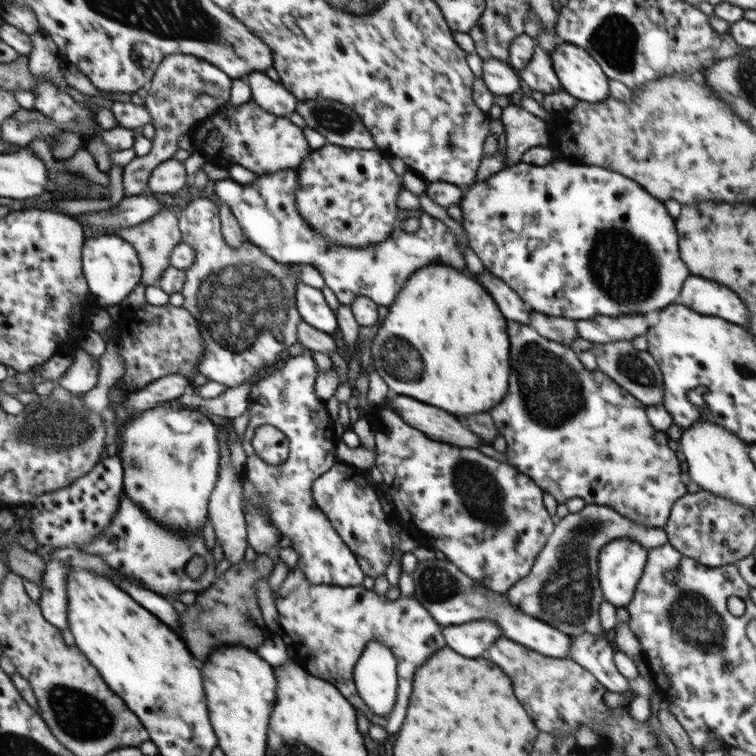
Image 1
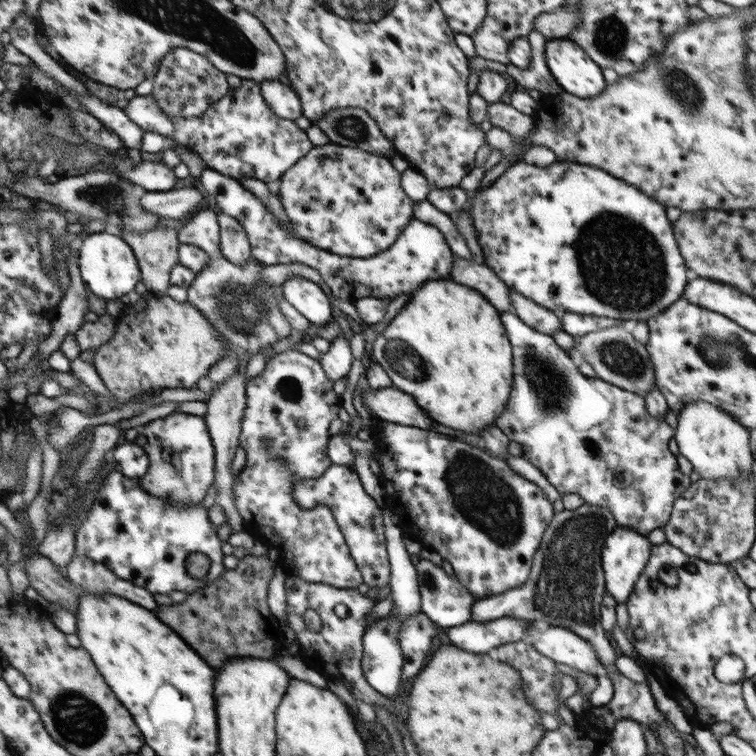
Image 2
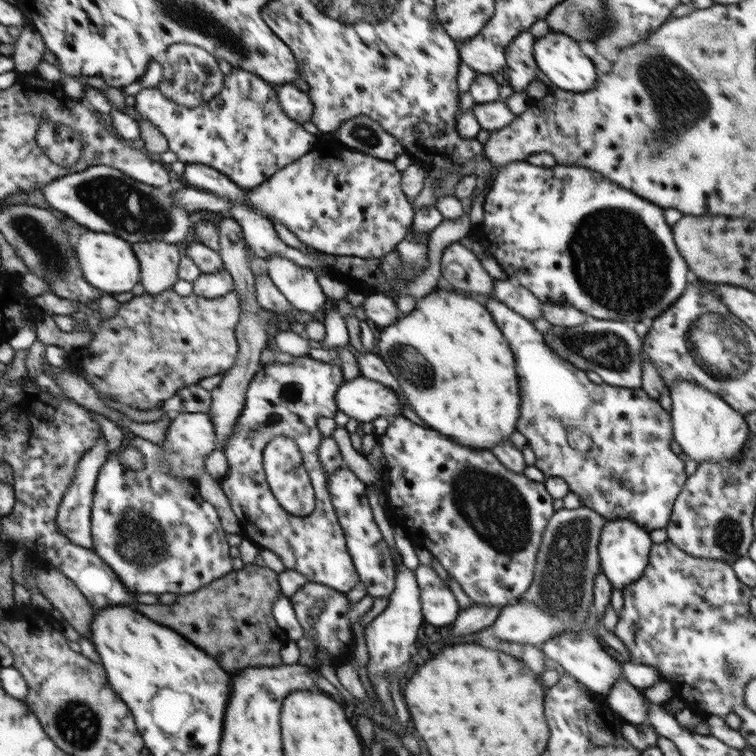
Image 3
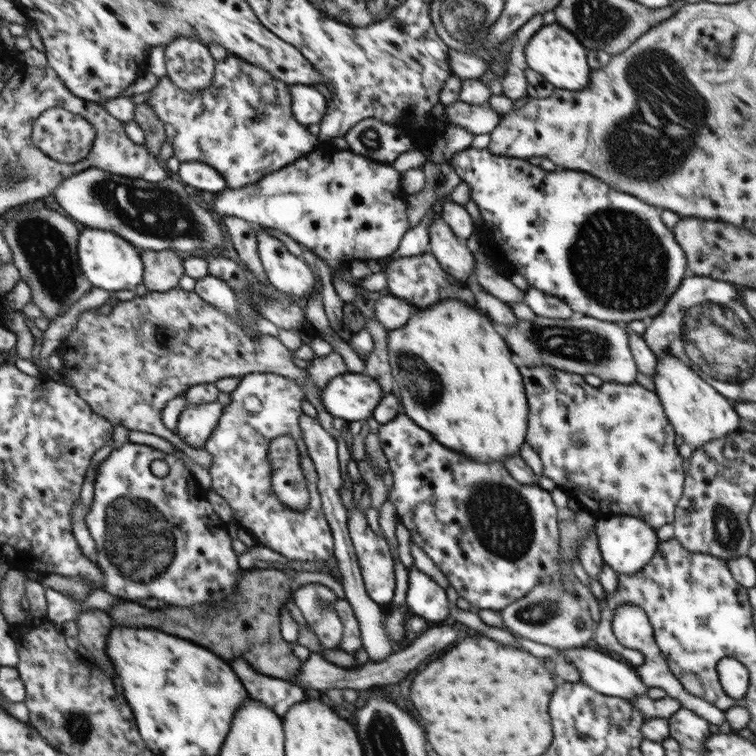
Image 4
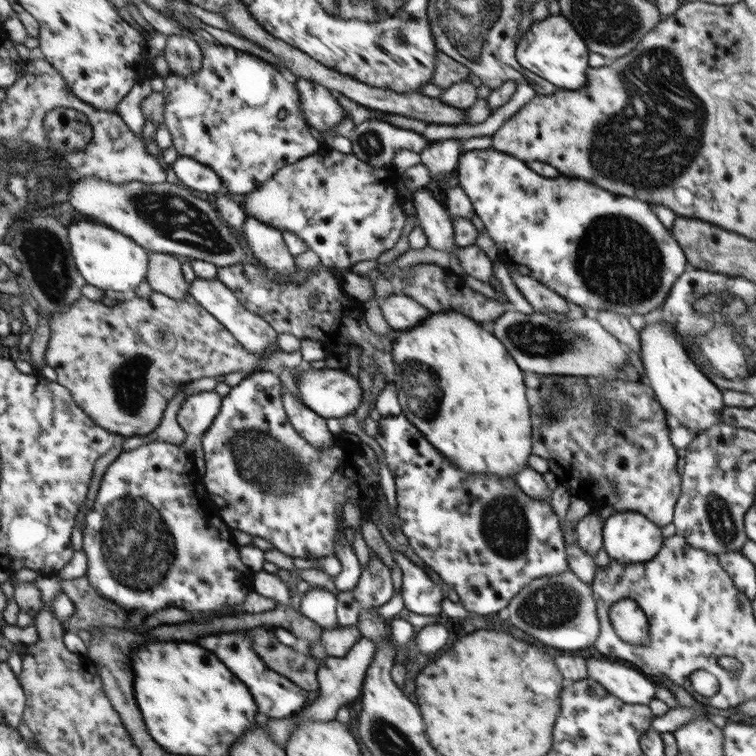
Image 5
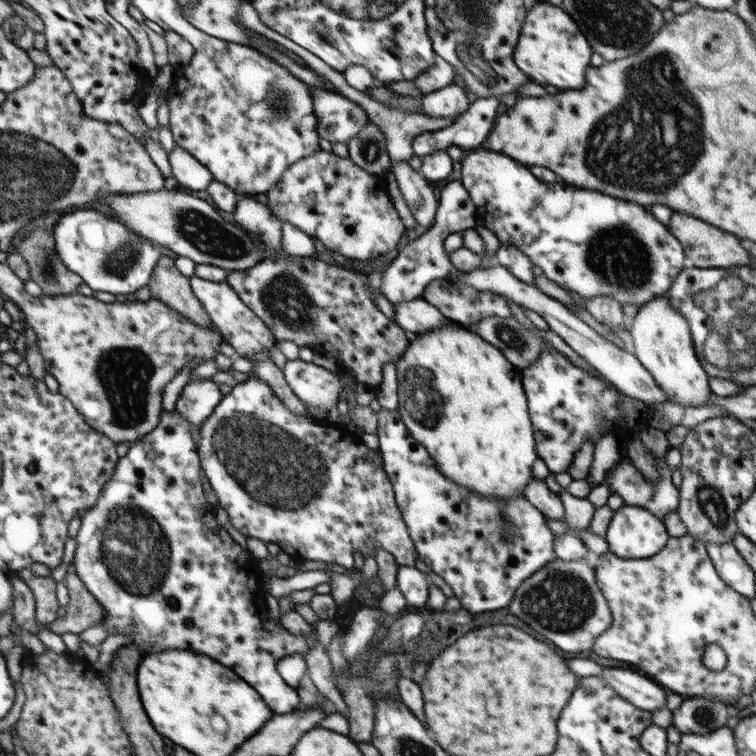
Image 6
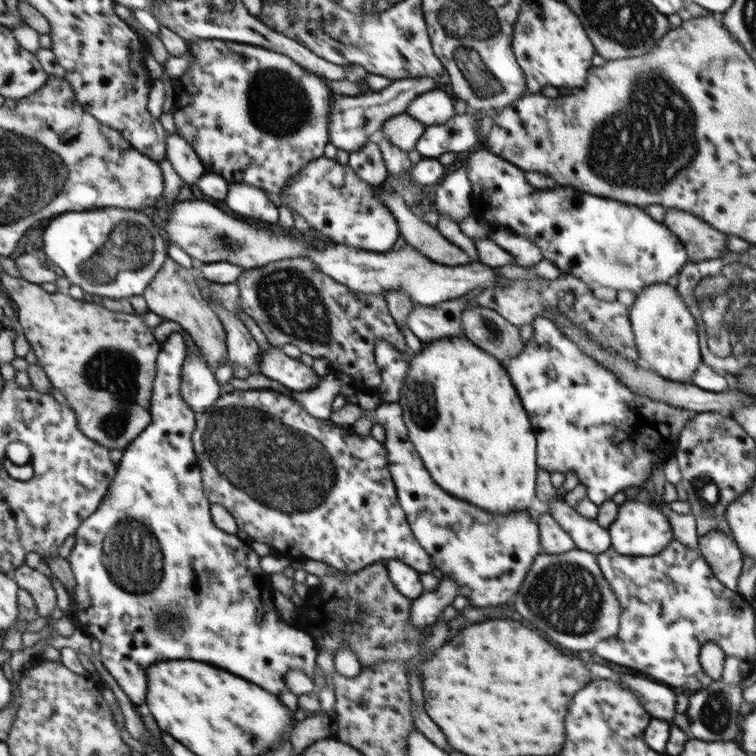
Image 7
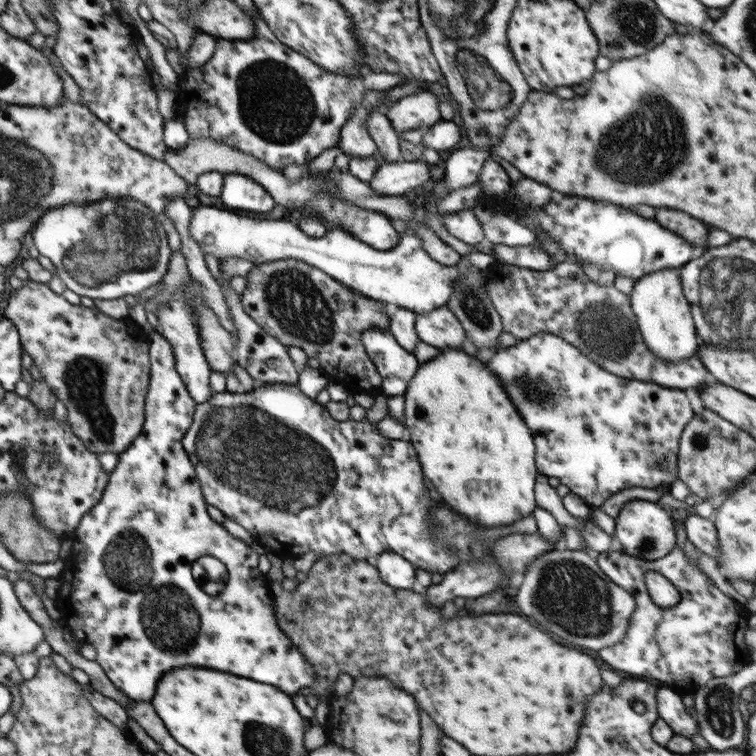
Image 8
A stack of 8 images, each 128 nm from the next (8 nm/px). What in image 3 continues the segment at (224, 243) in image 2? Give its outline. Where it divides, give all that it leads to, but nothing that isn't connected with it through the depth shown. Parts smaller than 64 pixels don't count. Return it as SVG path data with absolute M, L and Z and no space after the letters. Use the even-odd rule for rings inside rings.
M231 217L222 218L218 224L220 256L224 261L224 266L234 278L234 292L240 296L239 299L239 321L235 326L235 334L238 341L238 358L233 368L222 374L221 383L215 387L212 393L212 402L208 415L212 417L212 423L216 427L216 442L218 450L223 452L225 444L228 443L228 435L232 433L232 427L236 423L236 419L240 417L242 409L246 404L246 389L262 366L260 364L260 354L267 346L268 327L266 313L257 302L257 291L255 290L255 276L248 264L248 256L245 251L245 237L242 227Z

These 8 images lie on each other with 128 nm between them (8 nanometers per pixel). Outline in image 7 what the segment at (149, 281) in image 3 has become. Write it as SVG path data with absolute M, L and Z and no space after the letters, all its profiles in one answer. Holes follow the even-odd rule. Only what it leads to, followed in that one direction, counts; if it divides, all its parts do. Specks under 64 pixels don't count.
M168 257L141 295L144 296L149 311L163 320L178 322L190 334L211 369L215 370L226 362L227 334L225 328L202 296L193 270L182 267Z

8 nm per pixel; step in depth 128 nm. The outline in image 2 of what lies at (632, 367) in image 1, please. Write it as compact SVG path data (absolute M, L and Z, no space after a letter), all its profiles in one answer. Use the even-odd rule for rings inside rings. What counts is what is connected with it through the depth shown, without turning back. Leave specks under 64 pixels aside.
M622 325L604 327L598 332L590 331L590 333L578 335L575 337L575 342L574 347L567 352L577 362L581 360L588 362L594 368L596 378L603 384L608 382L643 397L656 386L654 364L650 360L647 348L636 341L630 327Z

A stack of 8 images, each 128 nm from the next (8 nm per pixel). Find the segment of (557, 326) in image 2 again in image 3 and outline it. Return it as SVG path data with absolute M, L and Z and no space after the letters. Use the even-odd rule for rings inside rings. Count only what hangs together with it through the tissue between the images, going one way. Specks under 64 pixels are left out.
M494 279L494 297L528 321L541 316L541 302L527 288L510 280Z

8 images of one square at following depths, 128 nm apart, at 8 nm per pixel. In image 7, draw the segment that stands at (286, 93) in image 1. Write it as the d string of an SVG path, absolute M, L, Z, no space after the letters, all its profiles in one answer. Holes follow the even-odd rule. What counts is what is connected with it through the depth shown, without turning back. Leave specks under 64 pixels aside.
M428 76L406 77L392 81L385 89L371 91L354 96L344 95L334 100L328 114L328 135L330 142L340 150L348 153L360 150L369 139L375 138L382 124L397 114L406 112L408 103L420 94L435 88L439 78Z

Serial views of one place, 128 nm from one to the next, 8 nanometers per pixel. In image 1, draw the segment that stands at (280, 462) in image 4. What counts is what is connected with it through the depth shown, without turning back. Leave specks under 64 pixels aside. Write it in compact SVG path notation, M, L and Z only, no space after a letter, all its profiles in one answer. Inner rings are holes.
M338 461L314 480L312 496L316 506L324 511L346 546L356 555L365 576L375 579L385 574L393 559L395 540L388 523L390 517L384 513L375 486L367 478L366 470Z

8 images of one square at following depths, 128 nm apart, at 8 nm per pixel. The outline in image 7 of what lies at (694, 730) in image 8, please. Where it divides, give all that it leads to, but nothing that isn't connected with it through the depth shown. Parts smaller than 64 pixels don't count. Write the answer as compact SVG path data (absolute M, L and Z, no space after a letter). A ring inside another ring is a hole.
M624 676L622 686L636 693L642 707L650 714L650 717L665 721L668 725L674 726L676 712L676 696L669 687L661 683L650 682L644 678Z

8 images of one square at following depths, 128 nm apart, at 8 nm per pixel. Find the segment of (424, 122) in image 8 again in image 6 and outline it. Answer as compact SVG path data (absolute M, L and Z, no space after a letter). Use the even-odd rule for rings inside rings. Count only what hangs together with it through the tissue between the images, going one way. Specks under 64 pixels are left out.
M454 82L420 97L422 112L432 118L450 118L461 115L470 102L464 88Z

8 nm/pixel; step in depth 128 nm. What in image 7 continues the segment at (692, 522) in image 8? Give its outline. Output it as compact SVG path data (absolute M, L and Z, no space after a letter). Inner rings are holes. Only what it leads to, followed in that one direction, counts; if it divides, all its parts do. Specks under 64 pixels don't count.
M711 530L699 536L699 550L714 576L726 588L738 592L738 577L742 570L742 552L724 531Z

